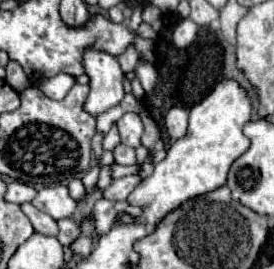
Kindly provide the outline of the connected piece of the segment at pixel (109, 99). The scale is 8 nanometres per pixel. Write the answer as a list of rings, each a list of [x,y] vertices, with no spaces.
[[[89,45],[83,49],[83,67],[91,79],[91,93],[85,101],[91,115],[99,115],[123,99],[123,71],[115,55]]]

